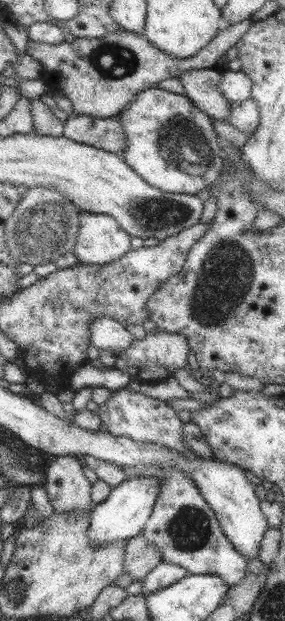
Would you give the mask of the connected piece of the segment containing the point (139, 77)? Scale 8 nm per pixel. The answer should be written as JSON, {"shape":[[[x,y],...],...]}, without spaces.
{"shape":[[[245,19],[231,26],[221,27],[213,40],[209,41],[201,50],[198,50],[193,57],[184,59],[164,53],[149,43],[142,35],[121,28],[114,33],[107,33],[99,38],[75,37],[72,42],[63,41],[59,42],[58,45],[35,42],[29,39],[26,54],[38,60],[47,70],[47,74],[51,74],[51,78],[55,78],[55,82],[58,83],[57,87],[66,91],[71,99],[73,116],[84,115],[97,119],[109,119],[122,113],[140,92],[157,87],[157,83],[165,80],[165,78],[179,78],[179,75],[186,70],[215,68],[222,54],[234,46],[250,26],[250,21],[251,19]]]}

